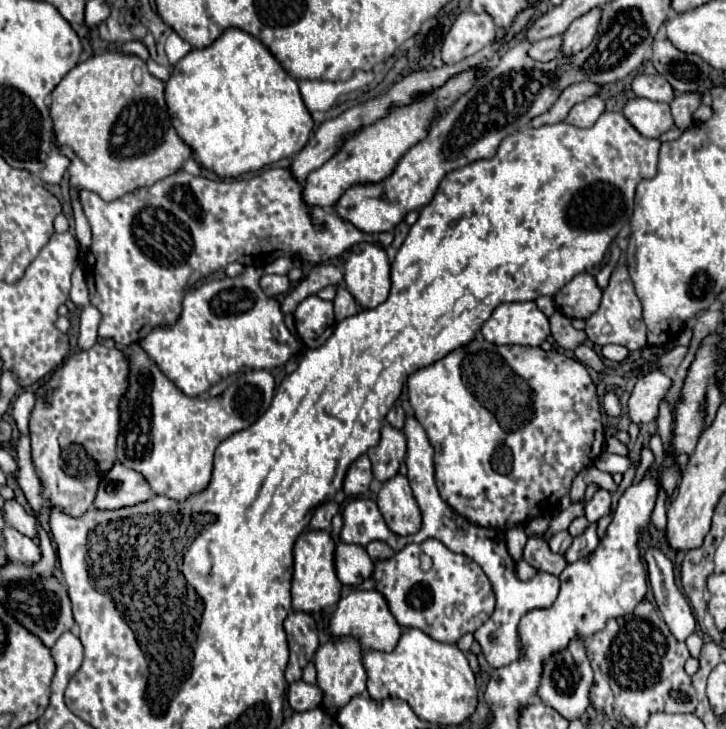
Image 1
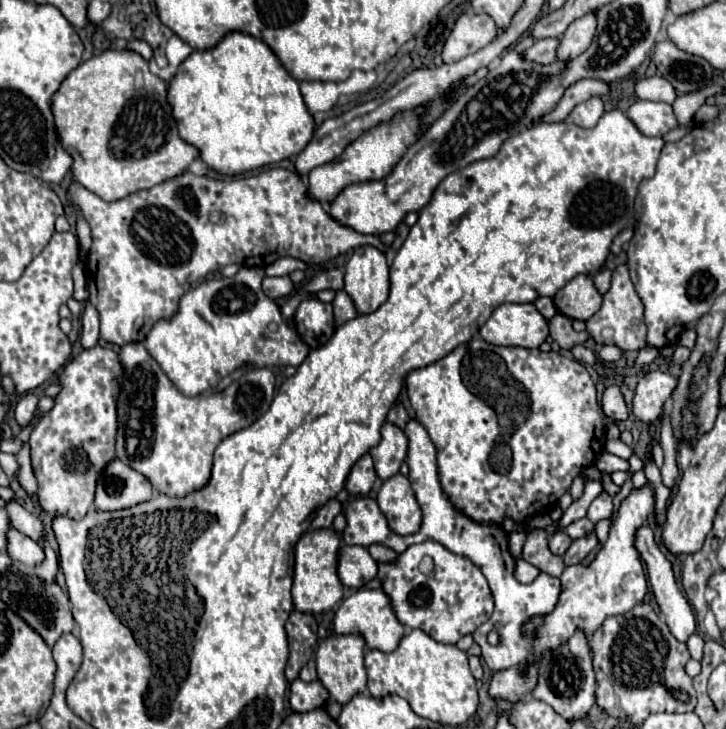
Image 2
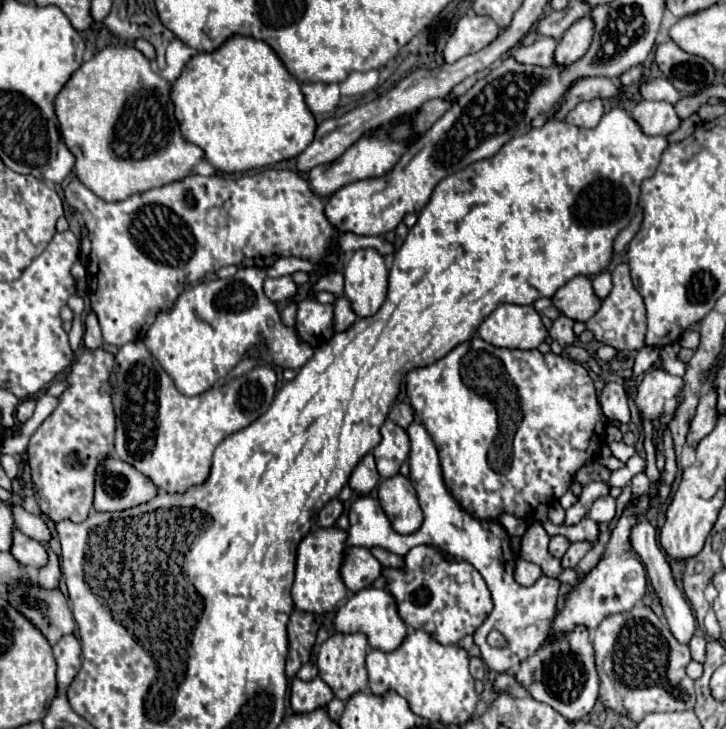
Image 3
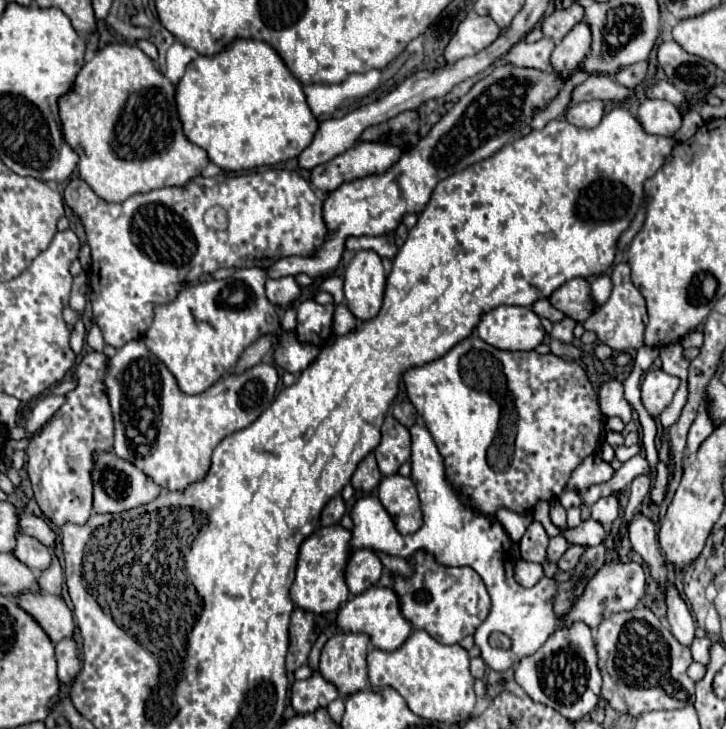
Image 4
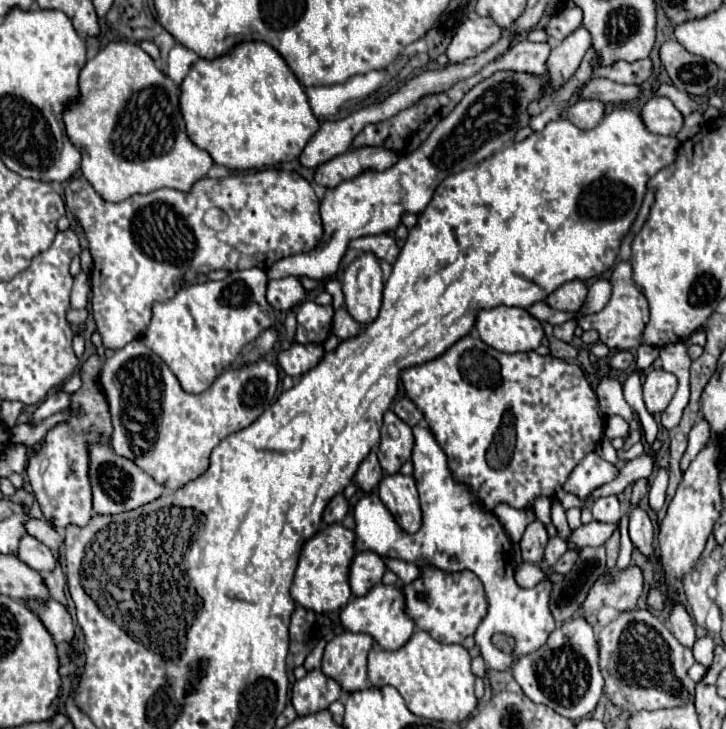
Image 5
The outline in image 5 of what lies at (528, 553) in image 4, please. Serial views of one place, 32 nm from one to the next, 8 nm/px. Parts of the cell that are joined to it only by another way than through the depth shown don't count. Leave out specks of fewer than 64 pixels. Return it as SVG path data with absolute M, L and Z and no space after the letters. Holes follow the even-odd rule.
M532 522L528 524L522 540L520 540L520 550L522 550L522 558L526 562L540 562L542 558L542 552L544 552L544 546L548 542L548 532L544 528L542 522Z

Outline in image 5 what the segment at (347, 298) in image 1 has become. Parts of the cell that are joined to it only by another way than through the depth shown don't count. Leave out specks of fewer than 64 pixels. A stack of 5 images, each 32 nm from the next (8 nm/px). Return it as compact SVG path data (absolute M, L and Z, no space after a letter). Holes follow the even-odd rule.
M344 308L334 312L334 320L332 320L332 330L340 340L350 340L362 334L362 326L358 322L354 322L348 312Z

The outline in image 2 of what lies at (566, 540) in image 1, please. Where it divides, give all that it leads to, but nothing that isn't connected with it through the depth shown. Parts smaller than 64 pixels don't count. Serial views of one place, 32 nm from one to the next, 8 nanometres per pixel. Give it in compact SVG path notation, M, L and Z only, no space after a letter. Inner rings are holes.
M562 532L550 536L550 552L556 554L556 556L562 556L568 550L570 544L572 544L572 540L566 534L562 534Z

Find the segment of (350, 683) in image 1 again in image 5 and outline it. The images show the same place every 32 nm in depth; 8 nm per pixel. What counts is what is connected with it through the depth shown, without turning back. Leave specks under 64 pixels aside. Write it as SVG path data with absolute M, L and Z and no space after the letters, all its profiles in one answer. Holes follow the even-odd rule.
M342 632L326 644L322 670L334 678L344 692L368 688L366 662L368 652L374 648L374 638L368 634Z

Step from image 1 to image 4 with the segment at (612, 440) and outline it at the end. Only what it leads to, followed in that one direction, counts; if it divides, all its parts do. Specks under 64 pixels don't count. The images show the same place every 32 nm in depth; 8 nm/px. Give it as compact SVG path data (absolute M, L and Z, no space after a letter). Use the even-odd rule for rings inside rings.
M621 445L618 447L613 447L615 450L616 458L625 463L633 456L637 455L641 451L641 447L639 445L633 445L631 447L626 447L625 445Z

